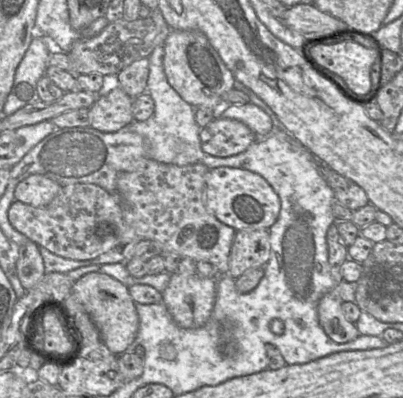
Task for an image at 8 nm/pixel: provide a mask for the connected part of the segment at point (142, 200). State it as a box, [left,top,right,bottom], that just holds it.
[116,157,236,275]

